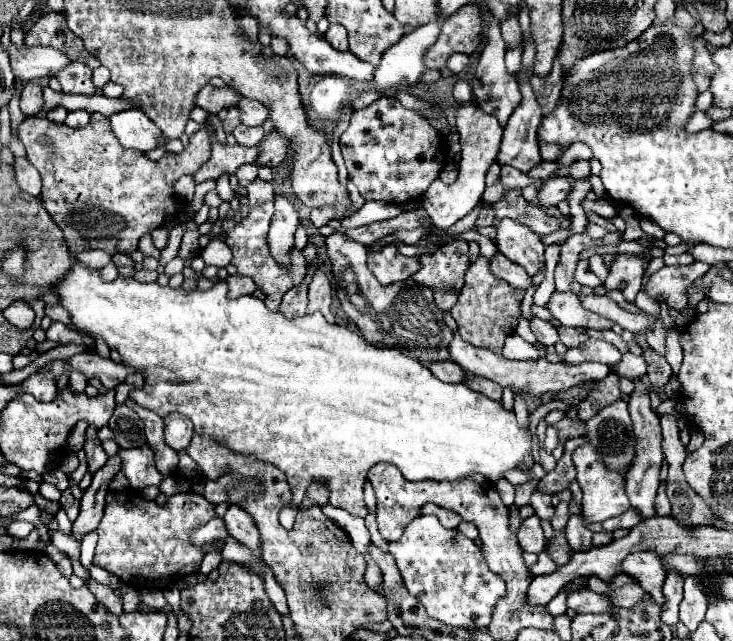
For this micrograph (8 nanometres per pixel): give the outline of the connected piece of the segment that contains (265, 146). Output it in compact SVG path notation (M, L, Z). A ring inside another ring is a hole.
M274 130L260 142L260 160L256 164L276 166L286 160L288 150L290 150L290 140Z

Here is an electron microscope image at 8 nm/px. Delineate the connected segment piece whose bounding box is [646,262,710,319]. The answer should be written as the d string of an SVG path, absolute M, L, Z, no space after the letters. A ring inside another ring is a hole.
M694 262L690 266L664 266L656 274L652 274L646 282L646 292L656 298L664 296L664 300L676 308L684 317L691 319L684 310L688 306L688 297L684 296L684 288L692 284L692 280L704 276L708 272L710 264L706 262Z

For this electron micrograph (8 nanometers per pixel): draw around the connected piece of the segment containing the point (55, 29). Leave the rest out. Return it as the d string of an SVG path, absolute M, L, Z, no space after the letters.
M50 12L44 14L28 32L24 38L26 46L52 46L62 50L64 54L68 54L74 62L82 62L88 68L98 68L100 60L90 60L88 50L84 48L82 40L70 32L70 28L66 26L66 18L62 12Z

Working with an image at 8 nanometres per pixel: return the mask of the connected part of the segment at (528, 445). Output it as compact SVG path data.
M74 260L74 264L62 276L62 280L50 286L50 292L54 292L58 296L58 302L68 310L70 320L78 332L84 332L94 340L102 338L110 350L116 350L120 354L124 366L144 374L144 388L132 390L130 400L134 400L138 406L142 406L146 410L156 412L162 418L172 414L172 412L184 414L192 420L194 432L198 436L210 436L218 444L232 448L232 452L238 452L244 456L256 456L258 460L270 462L286 474L290 490L292 490L292 504L280 512L280 524L286 530L290 530L294 526L294 516L298 512L296 506L302 502L302 498L304 498L304 494L312 482L322 482L328 488L328 492L332 496L330 498L332 506L342 508L342 510L350 512L352 516L364 518L368 514L368 508L364 504L362 490L366 484L368 470L378 462L394 464L404 474L406 480L436 480L436 482L448 480L448 482L454 482L454 480L462 480L462 478L470 476L470 472L472 472L472 474L482 474L490 482L498 482L500 478L504 478L504 474L508 470L520 468L522 462L528 456L532 456L534 434L530 430L530 424L526 424L526 426L518 424L514 410L506 410L502 402L490 400L484 394L478 394L478 392L466 388L464 384L446 384L446 382L434 378L432 372L424 364L420 364L418 360L404 356L396 348L368 344L368 342L364 342L362 334L358 334L346 326L328 324L320 312L298 316L298 318L286 318L280 312L270 312L264 306L264 302L260 298L254 298L254 296L240 296L236 300L230 300L226 282L216 282L208 290L196 288L192 292L186 292L182 286L170 288L170 286L160 286L158 282L146 284L146 282L138 282L136 278L124 278L124 276L118 276L116 280L106 282L106 280L102 280L100 270L92 270L80 260Z

